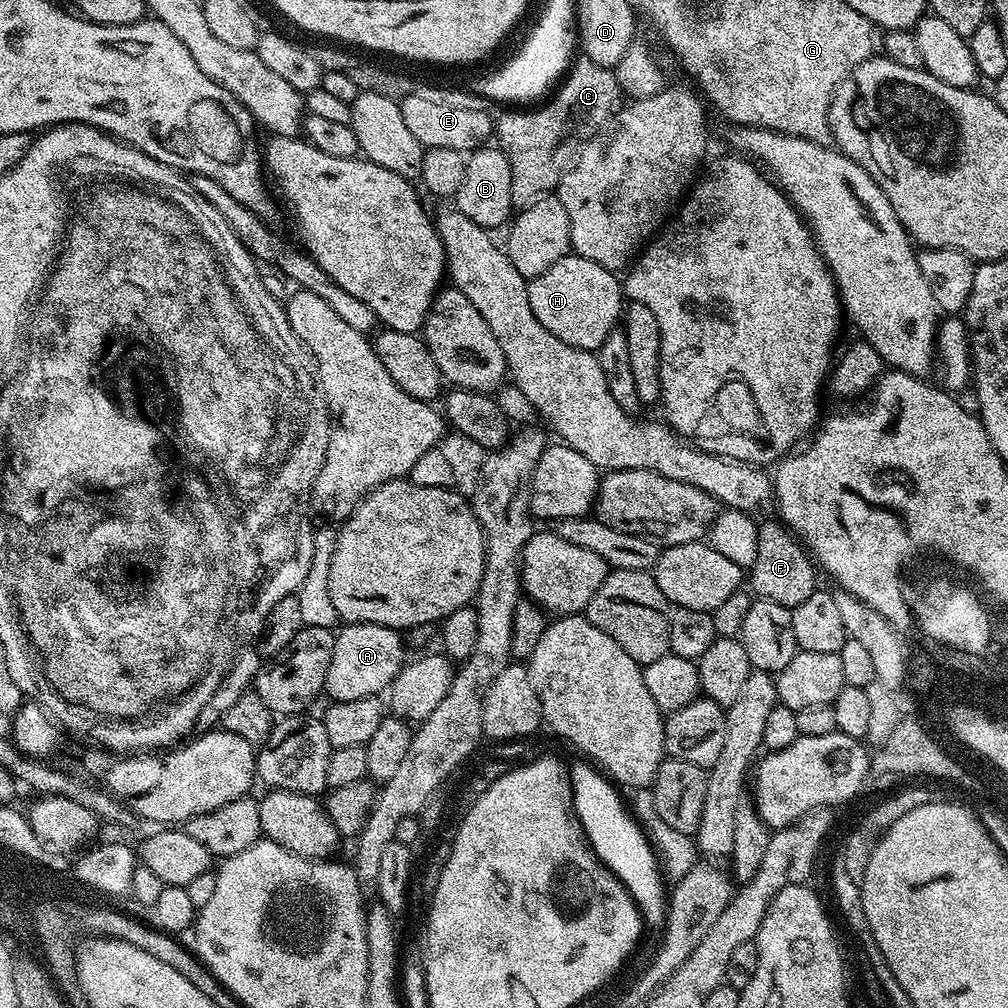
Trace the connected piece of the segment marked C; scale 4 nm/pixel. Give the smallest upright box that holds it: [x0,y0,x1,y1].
[494,54,622,210]

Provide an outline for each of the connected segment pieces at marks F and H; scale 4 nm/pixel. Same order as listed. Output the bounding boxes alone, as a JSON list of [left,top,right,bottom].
[[750,518,818,609],[528,254,626,352]]

